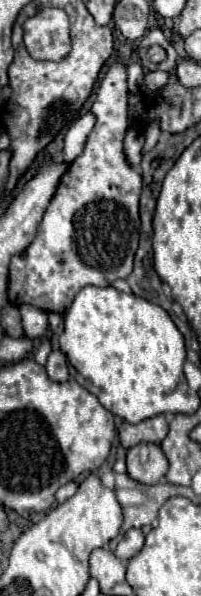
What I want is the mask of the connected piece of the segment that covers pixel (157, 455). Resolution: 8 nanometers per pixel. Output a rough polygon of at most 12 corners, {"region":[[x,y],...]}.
{"region":[[136,444],[128,450],[126,472],[152,486],[168,470],[158,444]]}

